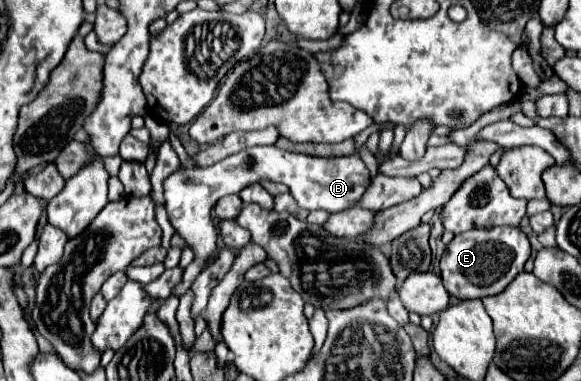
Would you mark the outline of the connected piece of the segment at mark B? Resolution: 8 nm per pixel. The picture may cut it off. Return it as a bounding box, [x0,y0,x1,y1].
[164,145,370,297]

